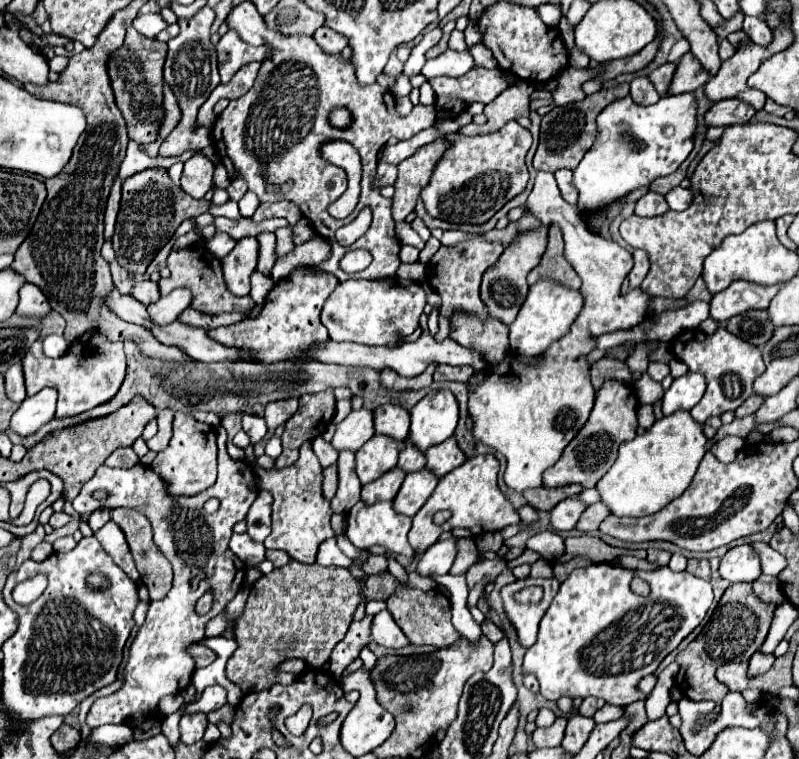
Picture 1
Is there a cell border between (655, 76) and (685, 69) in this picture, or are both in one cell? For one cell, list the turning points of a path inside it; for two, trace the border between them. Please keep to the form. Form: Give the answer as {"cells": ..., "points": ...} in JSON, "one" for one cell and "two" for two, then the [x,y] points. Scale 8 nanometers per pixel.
{"cells":"two","points":[[667,95],[666,92],[668,91],[668,86],[671,84],[672,78],[674,77],[674,72],[676,71],[676,64]]}

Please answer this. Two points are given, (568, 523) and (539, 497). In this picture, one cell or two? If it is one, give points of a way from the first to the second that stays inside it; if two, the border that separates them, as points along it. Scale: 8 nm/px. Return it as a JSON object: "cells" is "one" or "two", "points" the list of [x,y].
{"cells":"two","points":[[550,511],[552,511],[560,502],[562,502],[562,500],[565,500],[566,498],[579,497]]}

